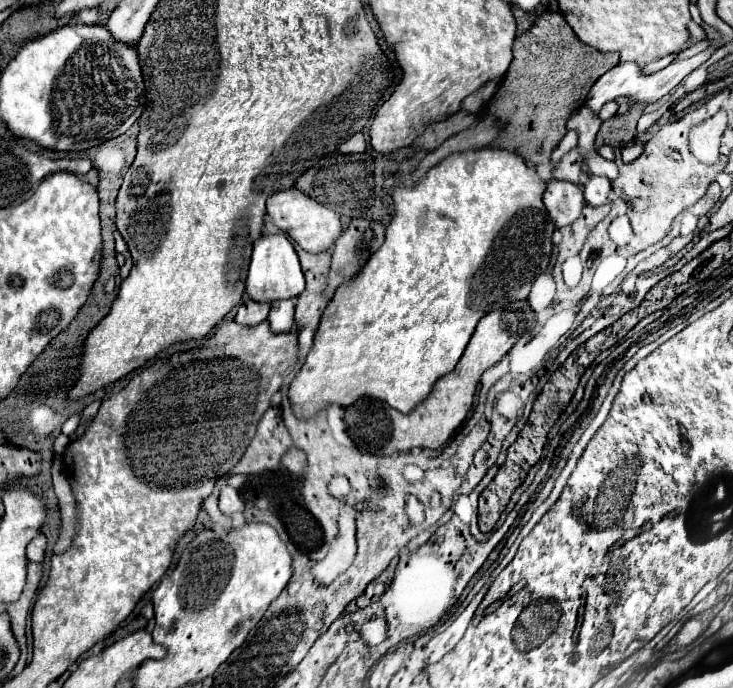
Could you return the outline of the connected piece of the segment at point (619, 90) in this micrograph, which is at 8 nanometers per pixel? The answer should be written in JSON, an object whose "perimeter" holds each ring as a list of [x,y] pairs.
{"perimeter":[[[707,48],[707,50],[699,52],[699,54],[695,54],[693,58],[681,60],[681,62],[677,62],[677,64],[669,64],[667,68],[663,68],[663,70],[659,70],[659,72],[655,72],[655,74],[643,74],[641,68],[639,68],[635,62],[621,62],[621,64],[617,64],[615,68],[611,68],[609,72],[605,72],[605,74],[595,82],[595,86],[593,86],[591,92],[589,92],[587,106],[589,106],[591,110],[601,110],[601,106],[603,106],[605,102],[615,100],[617,96],[635,98],[635,100],[647,102],[647,104],[649,104],[649,102],[657,102],[659,98],[663,98],[665,94],[669,94],[677,84],[681,84],[681,80],[683,80],[687,74],[691,74],[697,66],[701,66],[715,50],[717,50],[717,48]]]}

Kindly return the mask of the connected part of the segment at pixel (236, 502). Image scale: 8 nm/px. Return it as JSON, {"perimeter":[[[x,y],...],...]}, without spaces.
{"perimeter":[[[225,484],[223,490],[221,490],[221,496],[219,496],[219,508],[227,516],[231,516],[235,512],[243,512],[243,500],[239,498],[239,492]]]}

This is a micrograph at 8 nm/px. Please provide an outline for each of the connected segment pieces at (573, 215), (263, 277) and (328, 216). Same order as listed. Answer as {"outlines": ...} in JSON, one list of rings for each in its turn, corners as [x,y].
{"outlines":[[[[551,180],[547,182],[543,204],[555,228],[563,228],[573,224],[579,218],[585,206],[585,198],[583,198],[583,190],[577,184],[571,184],[565,180]]],[[[265,234],[255,240],[245,290],[249,298],[255,302],[275,302],[283,298],[295,298],[299,292],[305,290],[305,278],[299,266],[297,252],[283,234]]],[[[291,186],[287,190],[281,190],[281,192],[275,192],[273,196],[269,196],[267,214],[269,214],[271,222],[277,228],[287,232],[303,250],[313,252],[313,254],[329,250],[329,246],[341,236],[339,214],[333,212],[331,208],[315,202],[311,196],[307,196],[305,192],[297,190],[295,186]]]]}

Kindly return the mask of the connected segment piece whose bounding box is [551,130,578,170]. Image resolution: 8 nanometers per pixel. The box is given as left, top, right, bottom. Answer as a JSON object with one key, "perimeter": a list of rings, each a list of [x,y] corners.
{"perimeter":[[[569,130],[567,134],[565,134],[565,138],[559,142],[559,146],[553,150],[553,154],[551,154],[551,170],[555,168],[555,164],[563,158],[563,154],[567,154],[571,148],[575,148],[578,143],[578,134],[575,130]]]}

